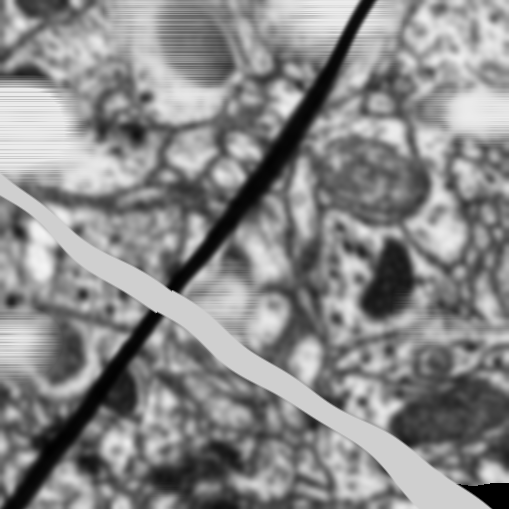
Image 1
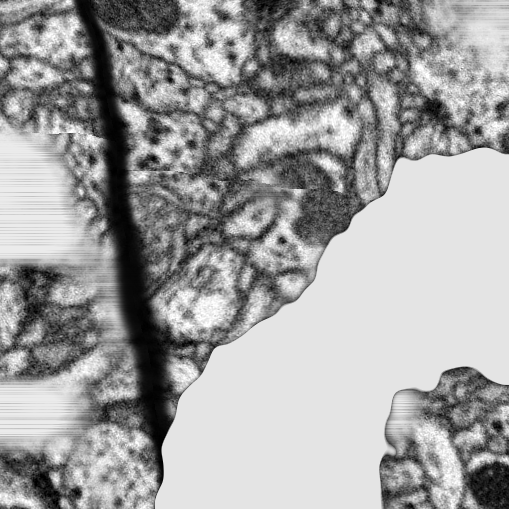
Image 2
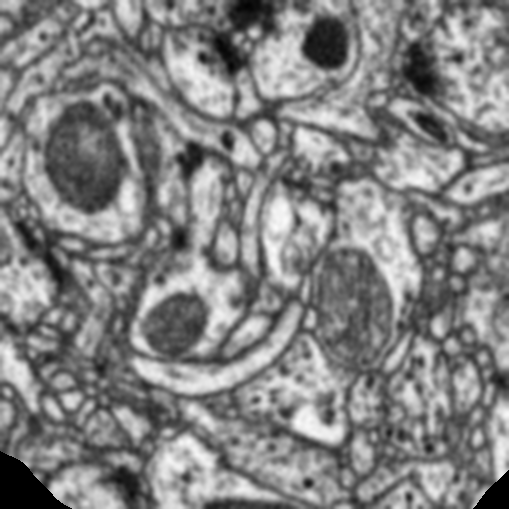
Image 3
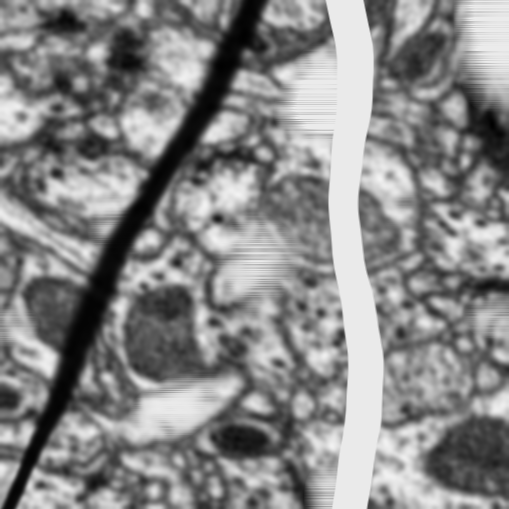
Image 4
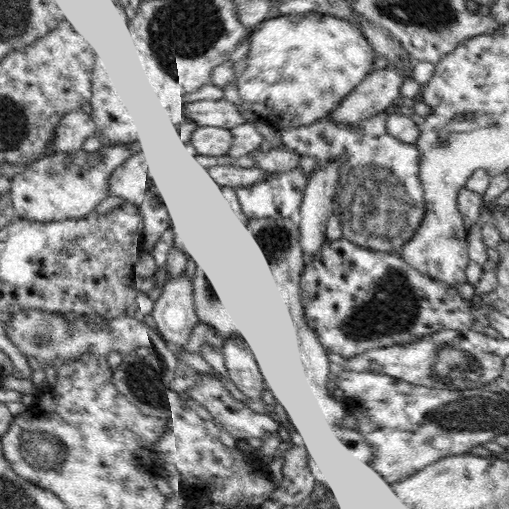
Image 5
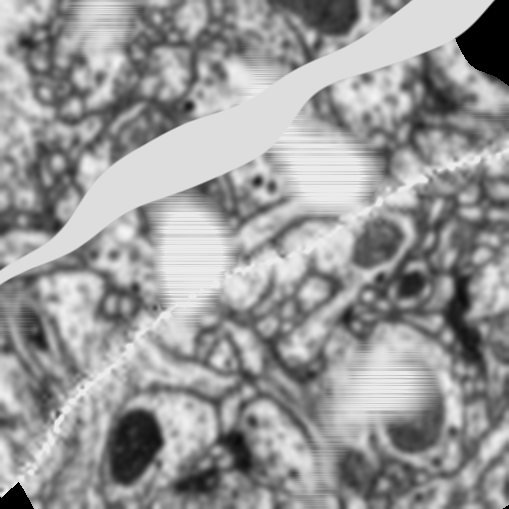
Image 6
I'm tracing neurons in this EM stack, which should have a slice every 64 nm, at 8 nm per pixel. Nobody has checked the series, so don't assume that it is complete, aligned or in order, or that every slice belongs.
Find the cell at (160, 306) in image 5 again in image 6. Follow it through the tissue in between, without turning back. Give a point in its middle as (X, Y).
(312, 290)

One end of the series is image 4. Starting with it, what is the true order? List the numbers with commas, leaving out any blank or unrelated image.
4, 2, 3, 6, 1, 5

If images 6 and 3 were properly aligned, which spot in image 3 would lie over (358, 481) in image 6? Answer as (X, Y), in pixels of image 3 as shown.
(125, 60)

